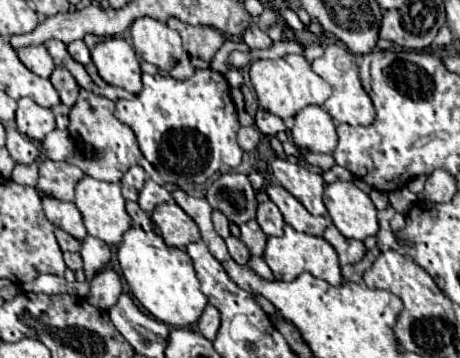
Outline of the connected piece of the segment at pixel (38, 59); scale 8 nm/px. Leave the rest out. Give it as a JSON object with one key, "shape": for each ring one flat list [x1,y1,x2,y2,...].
{"shape":[[44,45,22,47,22,49,18,49,18,57,30,71,34,71,40,77,50,77,50,73,56,67,50,53,48,53,48,49]]}

